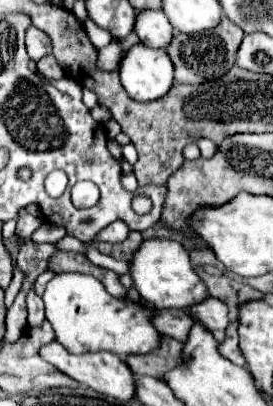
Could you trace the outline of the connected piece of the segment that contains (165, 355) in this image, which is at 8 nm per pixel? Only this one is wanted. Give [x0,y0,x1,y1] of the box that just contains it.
[125,335,181,379]

